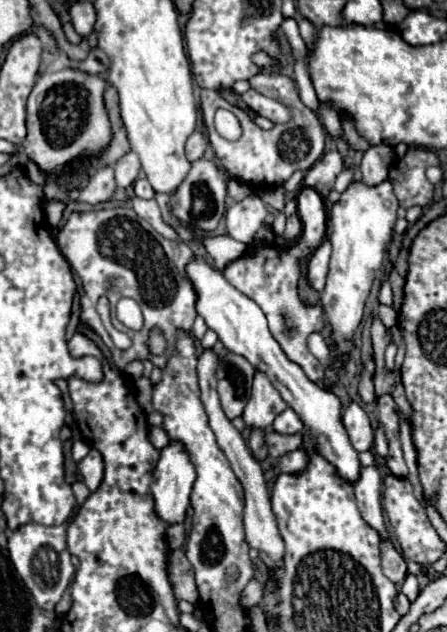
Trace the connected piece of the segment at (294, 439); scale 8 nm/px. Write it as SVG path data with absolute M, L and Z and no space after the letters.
M269 431L269 433L265 435L265 439L267 439L269 455L275 457L275 459L279 459L279 457L283 457L285 453L295 451L295 449L299 449L299 447L303 445L303 435L301 435L301 433L281 435L281 433L277 433L277 431Z

